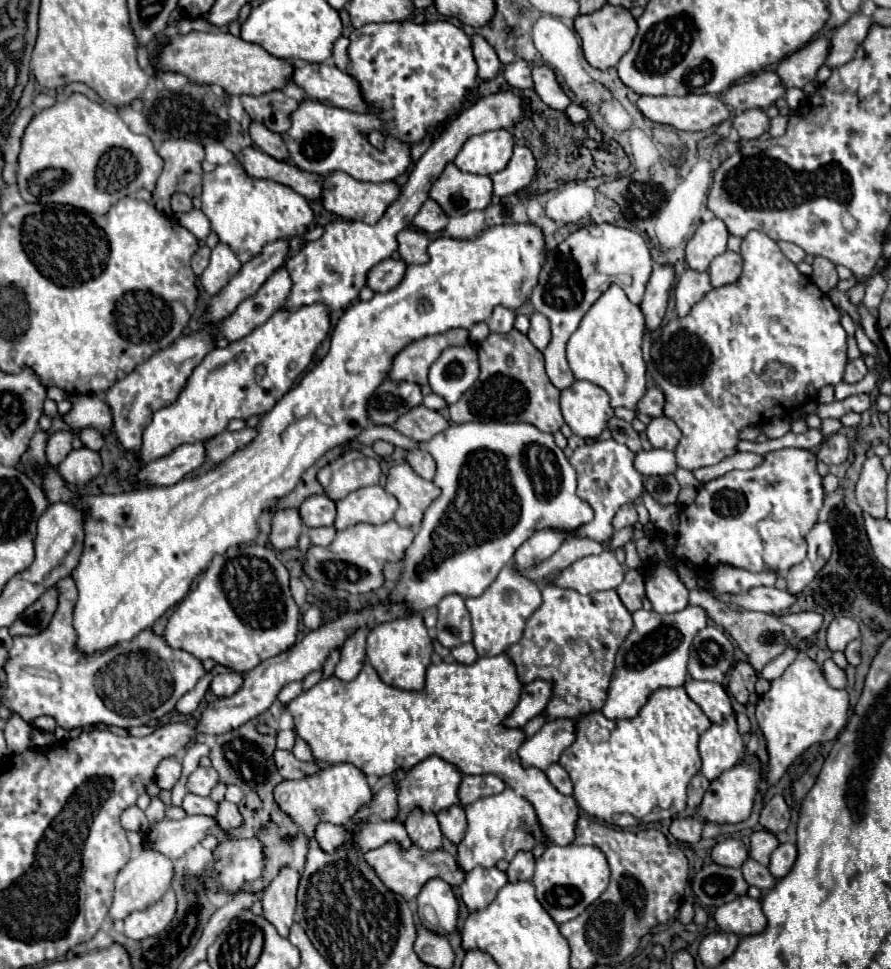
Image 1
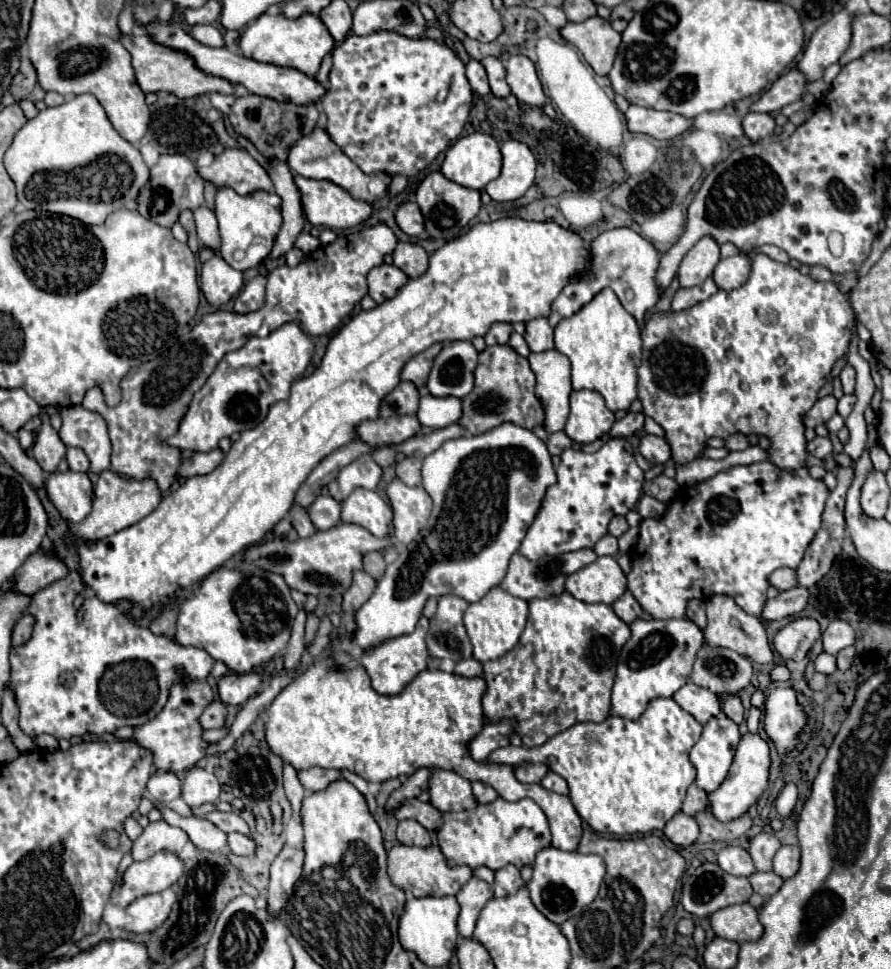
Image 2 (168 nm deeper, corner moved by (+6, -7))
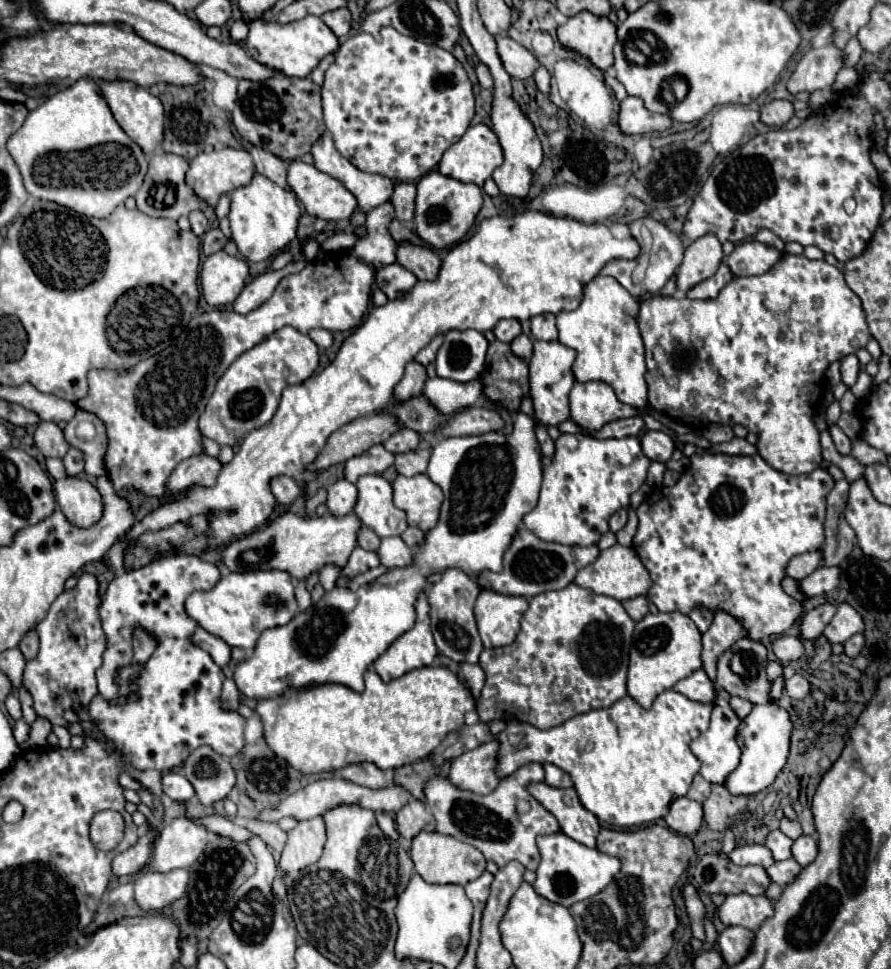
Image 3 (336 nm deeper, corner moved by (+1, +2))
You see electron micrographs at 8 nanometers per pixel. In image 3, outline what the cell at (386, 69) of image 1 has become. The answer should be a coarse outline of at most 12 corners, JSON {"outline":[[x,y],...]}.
{"outline":[[347,38],[323,116],[355,168],[417,180],[469,128],[449,50]]}

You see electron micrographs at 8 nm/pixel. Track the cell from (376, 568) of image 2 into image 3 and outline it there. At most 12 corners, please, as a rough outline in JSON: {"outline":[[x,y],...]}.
{"outline":[[361,526],[357,542],[363,550],[377,552],[381,538]]}

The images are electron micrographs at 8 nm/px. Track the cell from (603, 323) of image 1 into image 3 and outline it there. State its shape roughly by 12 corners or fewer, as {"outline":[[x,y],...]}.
{"outline":[[611,276],[557,314],[577,382],[647,406],[639,302]]}

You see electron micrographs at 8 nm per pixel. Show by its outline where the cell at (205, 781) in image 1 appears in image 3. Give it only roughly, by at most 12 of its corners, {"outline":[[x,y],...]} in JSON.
{"outline":[[207,746],[183,772],[205,806],[235,786],[231,764]]}

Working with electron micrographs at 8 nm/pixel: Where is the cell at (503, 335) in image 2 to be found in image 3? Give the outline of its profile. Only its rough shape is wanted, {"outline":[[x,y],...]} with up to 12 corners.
{"outline":[[499,320],[493,334],[501,342],[511,342],[521,334],[519,320]]}

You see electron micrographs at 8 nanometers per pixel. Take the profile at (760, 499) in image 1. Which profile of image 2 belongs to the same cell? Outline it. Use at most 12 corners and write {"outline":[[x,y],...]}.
{"outline":[[738,465],[642,519],[628,591],[654,619],[728,595],[762,617],[828,493]]}

